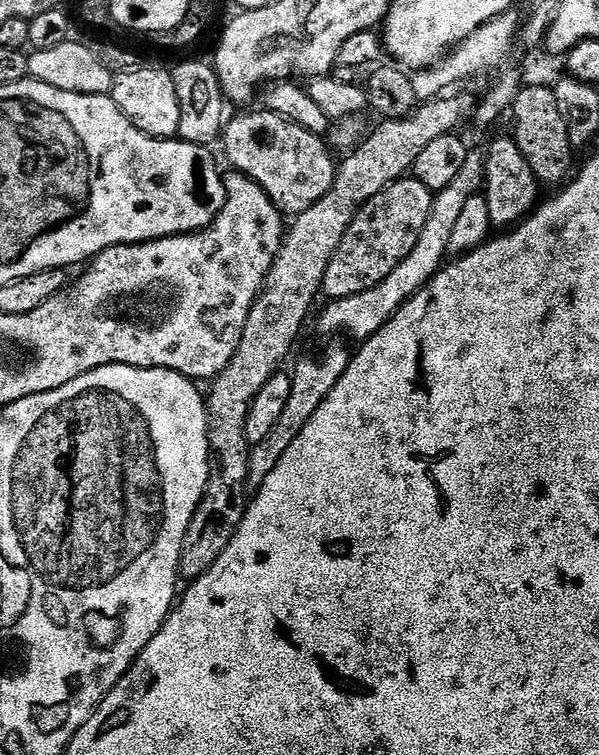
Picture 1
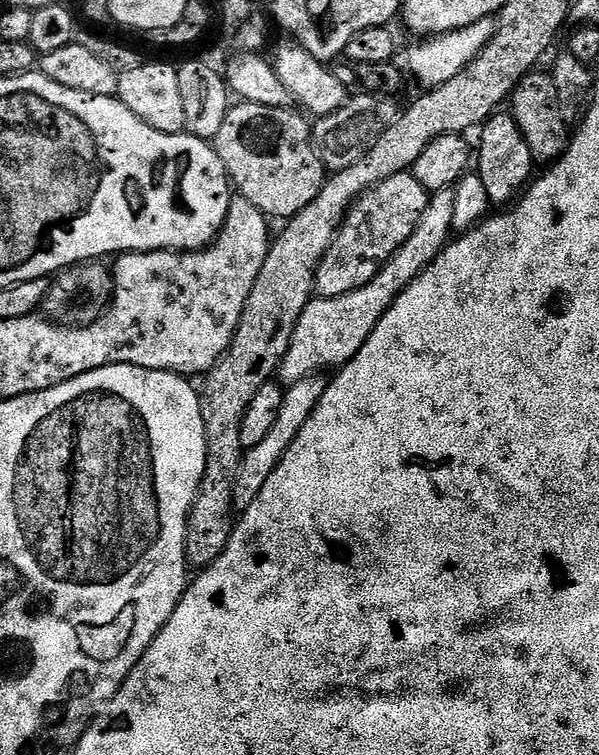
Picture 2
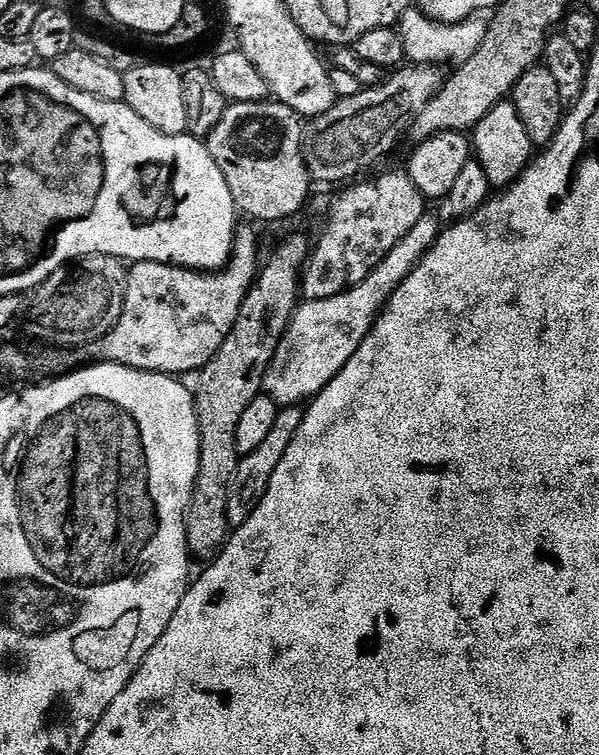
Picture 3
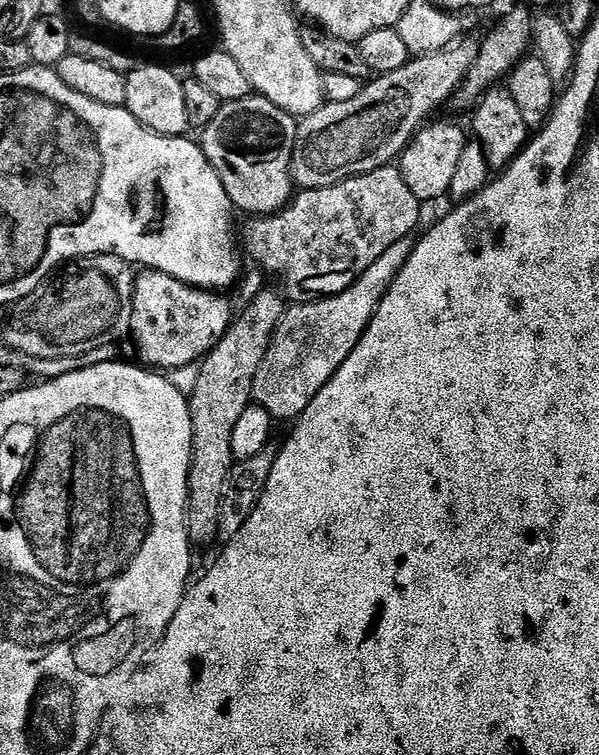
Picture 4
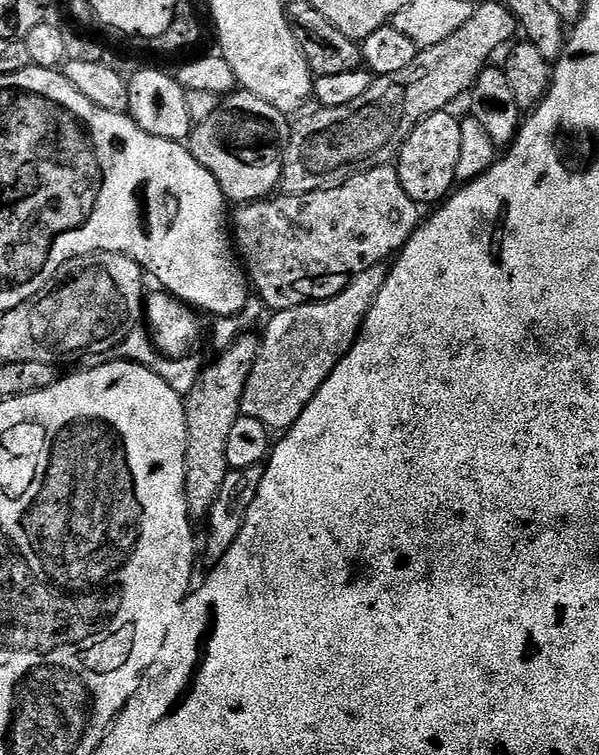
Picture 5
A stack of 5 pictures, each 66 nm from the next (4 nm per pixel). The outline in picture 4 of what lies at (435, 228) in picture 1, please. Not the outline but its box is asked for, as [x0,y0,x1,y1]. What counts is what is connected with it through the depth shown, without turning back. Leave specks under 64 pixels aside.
[252,241,413,421]

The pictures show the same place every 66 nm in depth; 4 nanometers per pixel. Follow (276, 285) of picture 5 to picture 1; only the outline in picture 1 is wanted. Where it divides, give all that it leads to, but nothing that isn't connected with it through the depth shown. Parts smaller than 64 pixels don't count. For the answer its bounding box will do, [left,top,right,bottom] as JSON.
[323,178,433,298]

